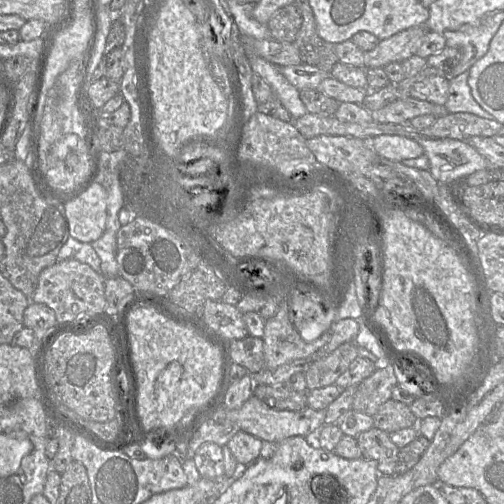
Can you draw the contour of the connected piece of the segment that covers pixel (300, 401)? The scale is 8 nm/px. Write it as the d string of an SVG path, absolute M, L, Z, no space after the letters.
M255 384L253 395L276 410L299 411L307 406L307 392L299 393L284 385Z

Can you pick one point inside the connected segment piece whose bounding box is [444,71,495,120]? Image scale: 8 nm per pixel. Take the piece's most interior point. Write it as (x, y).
(460, 99)

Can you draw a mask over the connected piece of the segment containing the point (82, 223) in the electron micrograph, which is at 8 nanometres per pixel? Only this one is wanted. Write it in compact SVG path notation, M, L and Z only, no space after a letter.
M99 182L93 183L64 201L69 236L92 243L104 233L107 223L107 192Z

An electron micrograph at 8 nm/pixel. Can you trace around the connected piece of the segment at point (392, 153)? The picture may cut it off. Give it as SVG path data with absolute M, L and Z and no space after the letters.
M382 134L372 139L372 149L378 157L402 162L424 154L422 146L415 140L400 136Z

